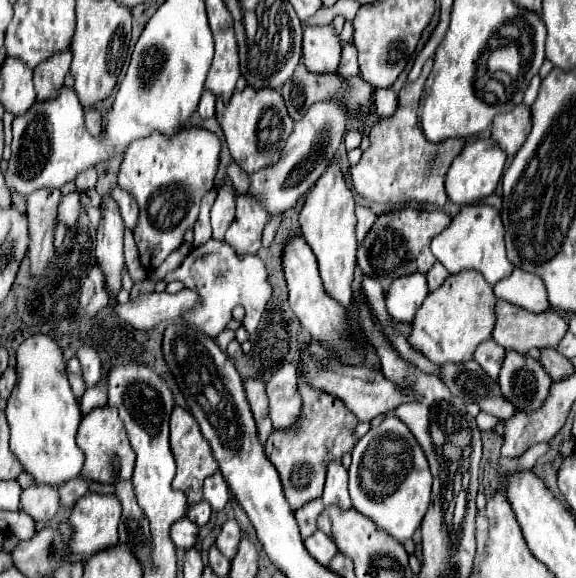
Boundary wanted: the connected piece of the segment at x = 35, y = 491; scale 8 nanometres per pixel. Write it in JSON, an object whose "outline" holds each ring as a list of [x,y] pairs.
{"outline":[[[35,484],[21,494],[21,510],[27,512],[35,522],[49,522],[59,510],[59,494],[55,486]]]}

